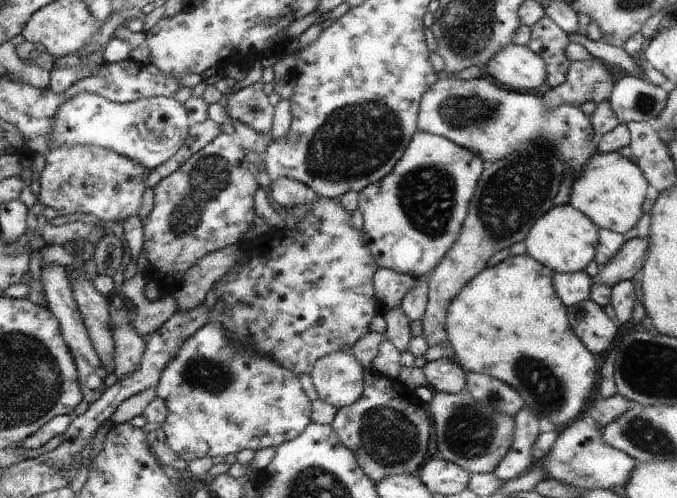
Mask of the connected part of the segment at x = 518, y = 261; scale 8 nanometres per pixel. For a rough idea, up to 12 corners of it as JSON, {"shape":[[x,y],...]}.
{"shape":[[486,266],[447,313],[455,360],[556,428],[597,368],[552,270]]}

